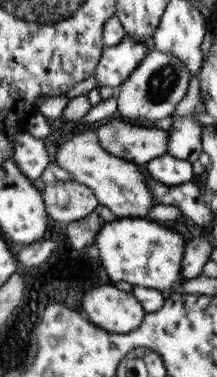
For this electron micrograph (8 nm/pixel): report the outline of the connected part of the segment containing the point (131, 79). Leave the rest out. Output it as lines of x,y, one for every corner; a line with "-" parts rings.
150,47
137,68
115,89
116,111
122,118
153,121
170,116
177,102
184,97
192,76
176,56

